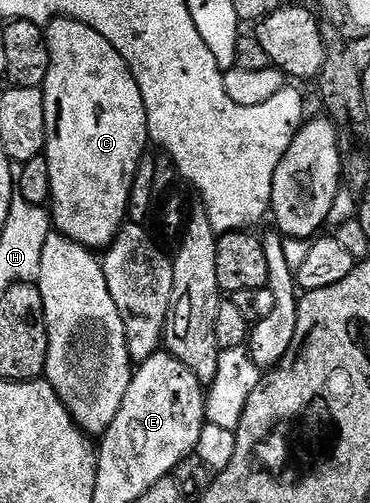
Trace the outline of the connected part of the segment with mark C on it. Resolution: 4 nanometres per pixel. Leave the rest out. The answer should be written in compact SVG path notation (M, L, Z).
M55 18L48 23L45 30L45 39L49 45L49 71L43 87L45 91L45 111L47 112L47 140L45 141L43 157L47 160L47 168L51 168L51 196L49 197L51 222L56 233L66 234L79 245L88 246L90 250L97 252L102 248L108 248L120 232L121 227L126 225L133 177L139 168L142 156L146 154L147 147L150 145L147 108L143 104L143 92L139 92L139 84L135 80L131 68L123 60L123 56L119 56L119 52L115 52L115 48L111 48L111 44L107 44L107 40L103 40L103 36L99 36L99 32L95 32L95 28L91 28L82 22L76 22L74 18Z

